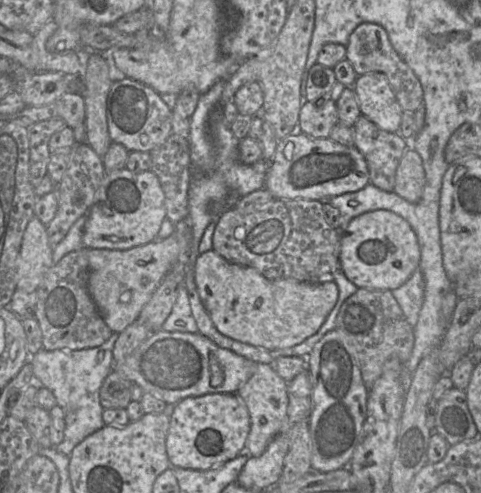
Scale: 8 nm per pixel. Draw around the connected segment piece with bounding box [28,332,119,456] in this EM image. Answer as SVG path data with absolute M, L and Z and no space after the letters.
M113 332L107 341L94 348L53 351L42 348L28 360L33 368L34 381L39 387L49 389L64 411L64 439L55 447L61 454L70 456L76 445L105 425L99 394L105 378L114 370L113 349L118 334Z

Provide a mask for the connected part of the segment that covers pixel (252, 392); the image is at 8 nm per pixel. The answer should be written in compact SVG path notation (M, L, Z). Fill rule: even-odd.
M257 363L255 372L239 388L237 395L246 405L251 421L245 453L249 456L260 456L275 436L289 430L287 416L288 383L270 365Z

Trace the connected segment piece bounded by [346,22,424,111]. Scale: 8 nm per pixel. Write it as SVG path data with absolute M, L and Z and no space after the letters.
M368 22L357 26L346 45L346 59L358 76L367 73L384 74L404 111L416 111L421 105L424 105L424 92L418 77L393 48L382 26Z

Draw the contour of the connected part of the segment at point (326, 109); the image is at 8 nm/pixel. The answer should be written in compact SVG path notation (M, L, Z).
M329 98L317 107L311 101L303 104L300 111L300 126L310 137L330 138L330 133L339 122L337 102Z

